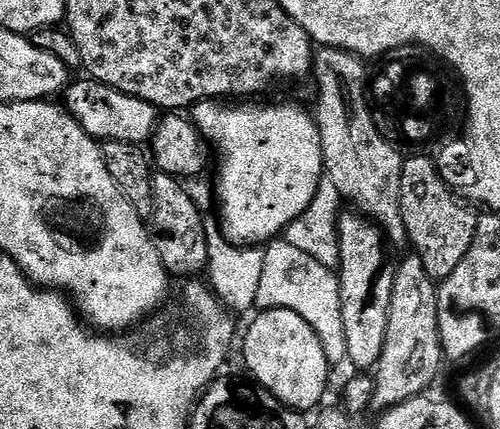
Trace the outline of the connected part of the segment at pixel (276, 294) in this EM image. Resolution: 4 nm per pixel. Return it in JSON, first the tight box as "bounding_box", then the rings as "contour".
{"bounding_box":[256,239,347,364],"contour":[[[285,239],[273,240],[265,248],[256,307],[260,311],[290,309],[290,313],[298,313],[298,317],[318,333],[318,341],[322,341],[322,349],[326,349],[329,364],[343,364],[347,360],[339,274],[288,244]]]}

